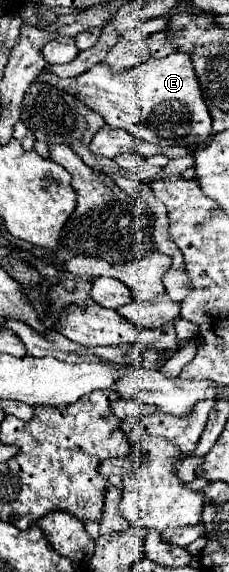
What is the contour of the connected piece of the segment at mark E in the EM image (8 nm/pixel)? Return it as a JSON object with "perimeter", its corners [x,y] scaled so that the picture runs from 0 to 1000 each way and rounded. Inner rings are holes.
{"perimeter":[[[747,93],[712,103],[651,100],[633,110],[520,128],[485,124],[459,107],[310,138],[266,138],[214,124],[188,124],[162,142],[354,173],[354,180],[432,198],[476,222],[546,226],[598,243],[651,250],[712,257],[817,257],[825,250],[869,250],[921,236],[921,205],[817,93]]]}

